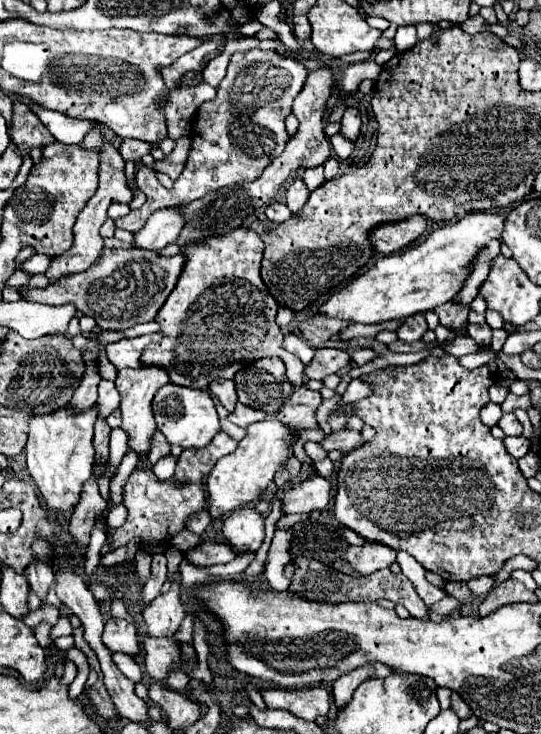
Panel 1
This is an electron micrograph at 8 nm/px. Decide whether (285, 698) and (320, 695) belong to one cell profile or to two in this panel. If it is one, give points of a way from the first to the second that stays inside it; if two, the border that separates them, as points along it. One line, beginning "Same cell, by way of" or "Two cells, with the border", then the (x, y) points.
Same cell, by way of (303, 694)

